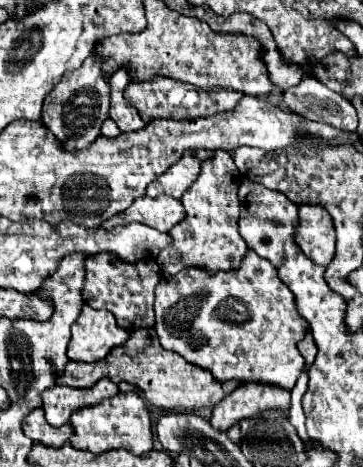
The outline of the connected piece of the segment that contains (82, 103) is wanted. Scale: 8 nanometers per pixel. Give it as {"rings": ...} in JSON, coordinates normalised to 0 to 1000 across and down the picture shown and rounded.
{"rings":[[[245,120],[223,146],[185,154],[163,184],[140,193],[118,218],[118,266],[157,291],[179,321],[229,321],[278,287],[278,266],[295,257],[300,180],[284,167],[278,124]]]}

